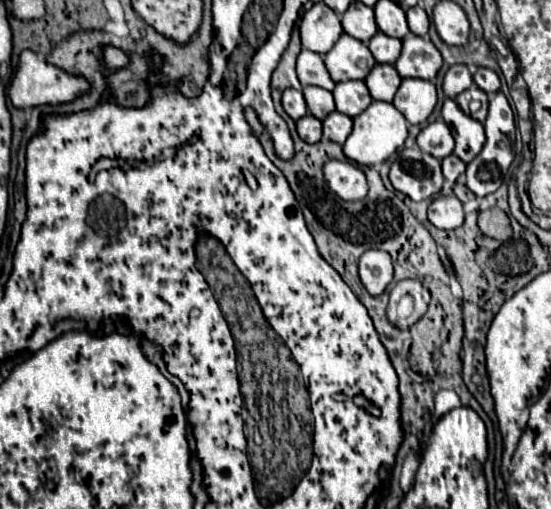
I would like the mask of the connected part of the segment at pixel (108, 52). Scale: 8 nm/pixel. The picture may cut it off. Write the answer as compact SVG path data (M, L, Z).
M111 46L105 48L105 50L103 50L103 58L105 58L105 66L107 66L109 70L127 66L127 56L125 56L121 50L117 50L117 48L111 48Z

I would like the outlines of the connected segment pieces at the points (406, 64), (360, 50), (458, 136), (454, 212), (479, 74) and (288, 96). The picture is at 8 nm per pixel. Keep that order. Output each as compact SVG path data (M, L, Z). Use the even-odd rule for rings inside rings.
M411 36L403 38L403 52L395 62L395 68L401 78L435 80L441 64L443 64L441 52L429 38Z
M343 34L323 56L323 60L333 82L365 80L365 76L375 66L375 58L371 56L367 44L349 34Z
M447 98L443 104L443 120L455 132L455 154L463 162L471 162L485 144L483 124L465 114L453 98Z
M439 196L429 206L429 220L441 230L453 230L463 224L463 206L457 196Z
M477 68L473 80L475 80L475 84L477 84L481 90L485 90L485 92L497 92L497 90L501 88L499 76L497 76L493 70L489 70L489 68Z
M287 88L283 92L283 108L285 112L293 118L293 120L299 120L307 114L307 104L305 104L305 98L299 90L295 88Z

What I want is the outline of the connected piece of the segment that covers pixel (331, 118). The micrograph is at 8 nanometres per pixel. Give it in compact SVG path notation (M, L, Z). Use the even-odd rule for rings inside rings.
M331 112L325 120L323 120L323 136L329 138L331 142L337 144L345 144L347 136L353 130L353 120L341 112Z

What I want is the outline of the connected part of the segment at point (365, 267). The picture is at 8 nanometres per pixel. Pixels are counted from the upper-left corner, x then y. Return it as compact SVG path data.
M367 250L359 258L359 278L371 296L379 296L393 280L391 256L383 250Z

